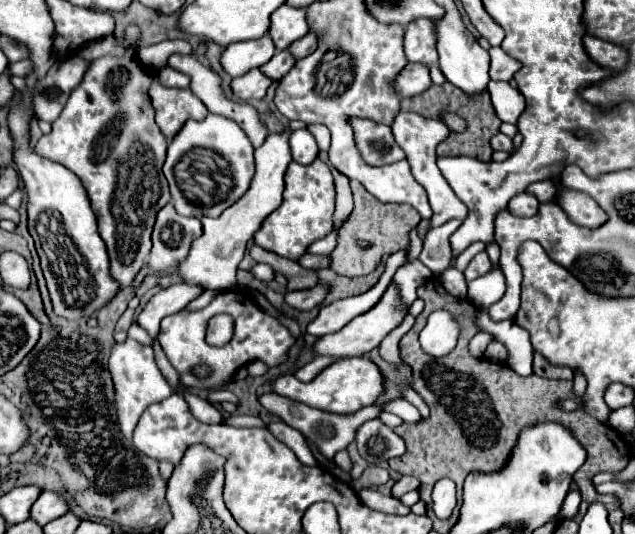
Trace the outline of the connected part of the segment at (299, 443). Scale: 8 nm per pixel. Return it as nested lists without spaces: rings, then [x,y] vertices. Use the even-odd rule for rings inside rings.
[[[273,422],[273,424],[269,424],[269,430],[275,434],[277,440],[281,440],[283,444],[287,444],[287,446],[297,454],[297,458],[301,458],[301,462],[303,462],[305,466],[317,464],[315,458],[311,456],[311,450],[309,450],[303,434],[301,434],[299,430],[287,426],[285,422]]]

